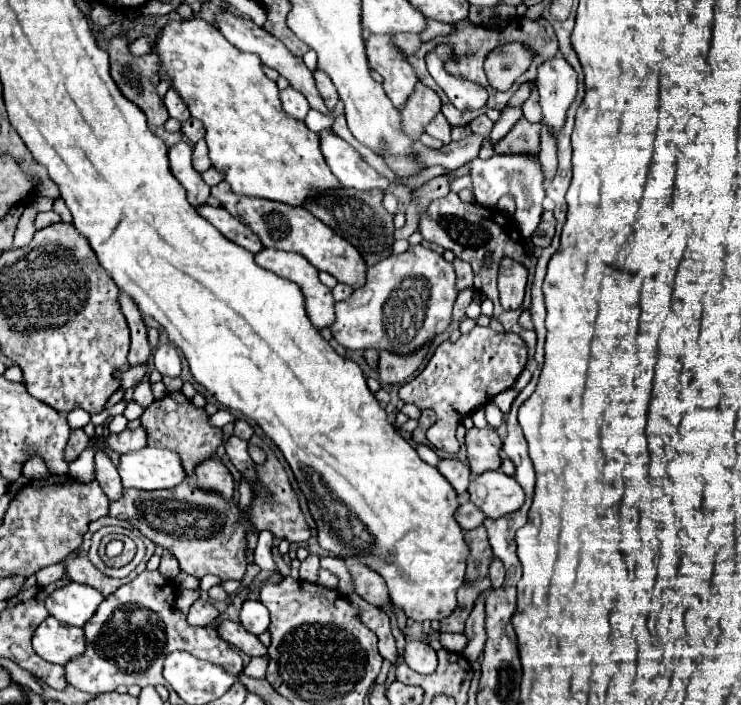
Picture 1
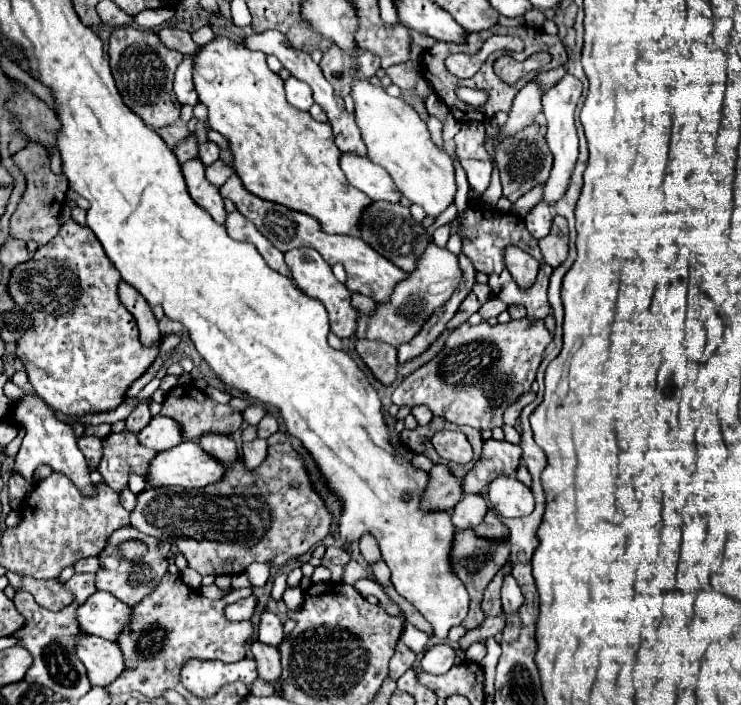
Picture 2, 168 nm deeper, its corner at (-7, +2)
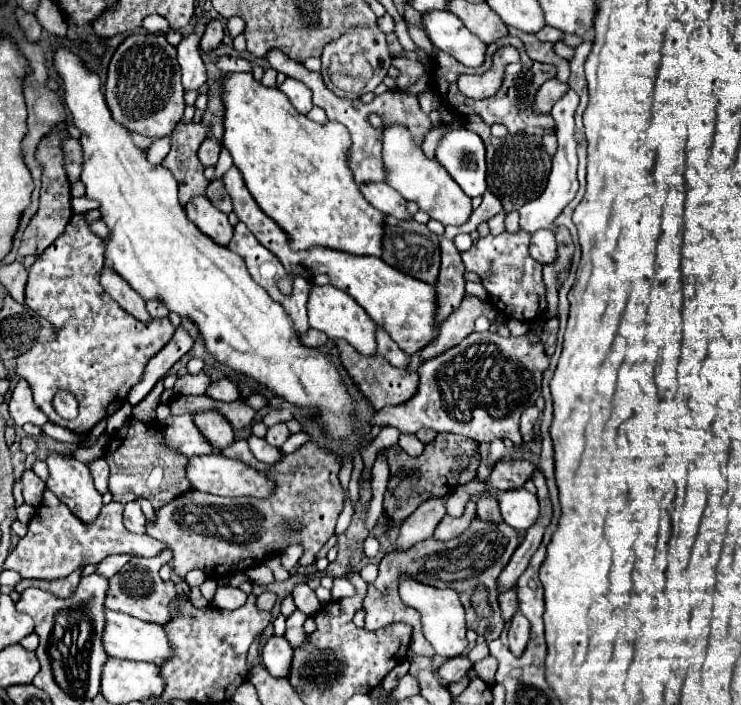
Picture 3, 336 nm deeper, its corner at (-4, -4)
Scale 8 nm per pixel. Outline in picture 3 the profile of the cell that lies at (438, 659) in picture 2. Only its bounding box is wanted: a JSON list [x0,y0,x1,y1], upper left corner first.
[437,655,471,683]

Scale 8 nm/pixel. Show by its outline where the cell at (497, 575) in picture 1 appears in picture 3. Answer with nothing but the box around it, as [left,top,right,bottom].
[509,609,529,655]

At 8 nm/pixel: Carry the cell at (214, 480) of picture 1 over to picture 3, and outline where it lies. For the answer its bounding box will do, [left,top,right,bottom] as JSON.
[193,411,233,451]

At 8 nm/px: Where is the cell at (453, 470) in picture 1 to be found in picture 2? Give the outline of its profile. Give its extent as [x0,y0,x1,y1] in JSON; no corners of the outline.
[420,465,462,513]

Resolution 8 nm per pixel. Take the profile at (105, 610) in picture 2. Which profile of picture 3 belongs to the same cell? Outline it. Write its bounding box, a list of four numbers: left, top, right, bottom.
[101,609,171,663]

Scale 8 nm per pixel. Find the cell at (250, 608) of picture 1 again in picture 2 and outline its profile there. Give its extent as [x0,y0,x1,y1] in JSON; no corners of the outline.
[258,611,284,647]

